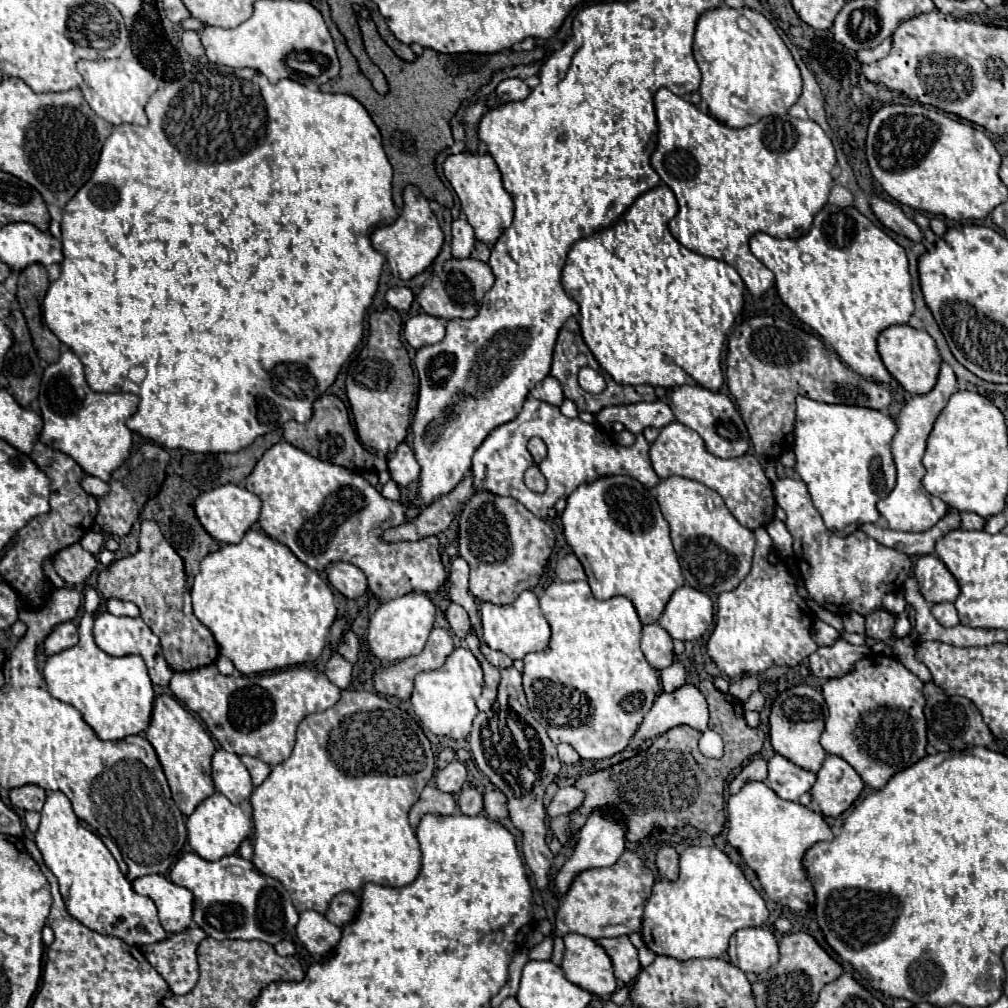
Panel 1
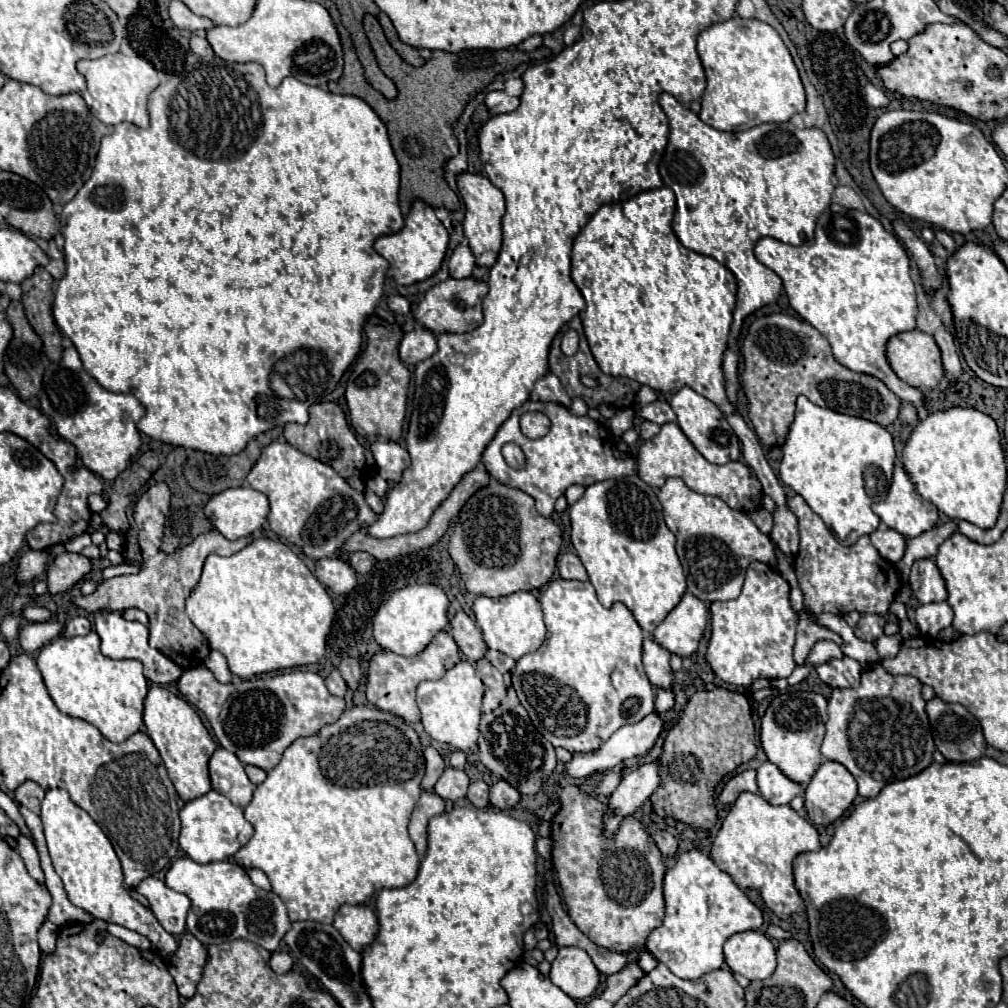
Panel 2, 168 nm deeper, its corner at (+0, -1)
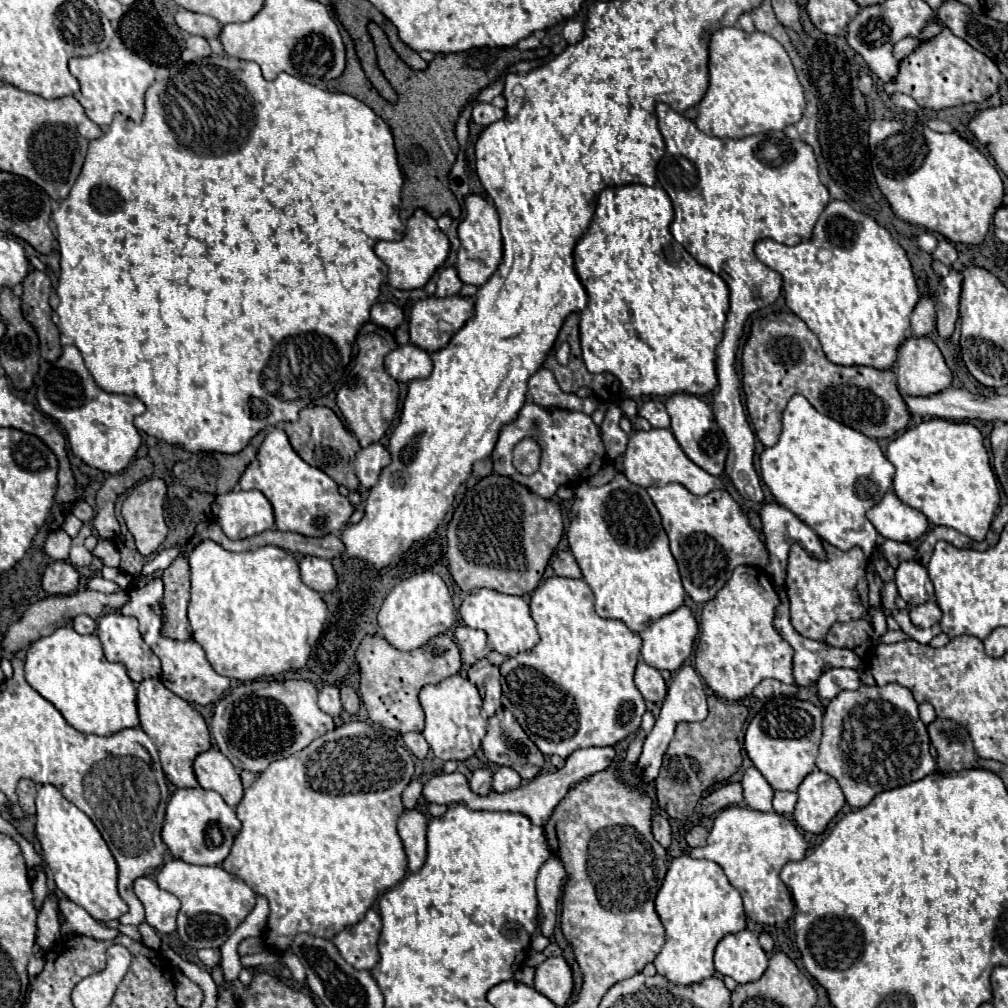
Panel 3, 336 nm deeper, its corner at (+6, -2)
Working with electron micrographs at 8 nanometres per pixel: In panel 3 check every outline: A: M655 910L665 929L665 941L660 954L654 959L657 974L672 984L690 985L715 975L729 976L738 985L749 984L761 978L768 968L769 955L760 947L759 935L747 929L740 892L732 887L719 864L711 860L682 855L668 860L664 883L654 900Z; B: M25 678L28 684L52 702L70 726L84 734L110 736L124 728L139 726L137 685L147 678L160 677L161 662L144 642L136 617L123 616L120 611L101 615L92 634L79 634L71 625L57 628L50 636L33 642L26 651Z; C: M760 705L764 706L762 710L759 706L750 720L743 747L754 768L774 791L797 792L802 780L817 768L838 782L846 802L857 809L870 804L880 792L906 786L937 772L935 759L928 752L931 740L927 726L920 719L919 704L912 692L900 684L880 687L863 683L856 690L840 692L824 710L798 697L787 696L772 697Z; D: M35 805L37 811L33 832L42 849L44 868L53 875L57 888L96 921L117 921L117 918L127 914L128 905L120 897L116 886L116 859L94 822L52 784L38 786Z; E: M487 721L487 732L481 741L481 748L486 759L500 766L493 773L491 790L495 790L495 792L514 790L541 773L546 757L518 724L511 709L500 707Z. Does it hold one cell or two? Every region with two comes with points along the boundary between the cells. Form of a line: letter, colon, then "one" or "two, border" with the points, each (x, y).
A: two, border (746, 929), (728, 933), (715, 946), (712, 958), (717, 974)
B: two, border (95, 632), (105, 656), (110, 661), (118, 661), (136, 685)
C: two, border (824, 710), (822, 712), (822, 734), (814, 761), (816, 767)
D: one
E: two, border (500, 766), (508, 765), (524, 781)

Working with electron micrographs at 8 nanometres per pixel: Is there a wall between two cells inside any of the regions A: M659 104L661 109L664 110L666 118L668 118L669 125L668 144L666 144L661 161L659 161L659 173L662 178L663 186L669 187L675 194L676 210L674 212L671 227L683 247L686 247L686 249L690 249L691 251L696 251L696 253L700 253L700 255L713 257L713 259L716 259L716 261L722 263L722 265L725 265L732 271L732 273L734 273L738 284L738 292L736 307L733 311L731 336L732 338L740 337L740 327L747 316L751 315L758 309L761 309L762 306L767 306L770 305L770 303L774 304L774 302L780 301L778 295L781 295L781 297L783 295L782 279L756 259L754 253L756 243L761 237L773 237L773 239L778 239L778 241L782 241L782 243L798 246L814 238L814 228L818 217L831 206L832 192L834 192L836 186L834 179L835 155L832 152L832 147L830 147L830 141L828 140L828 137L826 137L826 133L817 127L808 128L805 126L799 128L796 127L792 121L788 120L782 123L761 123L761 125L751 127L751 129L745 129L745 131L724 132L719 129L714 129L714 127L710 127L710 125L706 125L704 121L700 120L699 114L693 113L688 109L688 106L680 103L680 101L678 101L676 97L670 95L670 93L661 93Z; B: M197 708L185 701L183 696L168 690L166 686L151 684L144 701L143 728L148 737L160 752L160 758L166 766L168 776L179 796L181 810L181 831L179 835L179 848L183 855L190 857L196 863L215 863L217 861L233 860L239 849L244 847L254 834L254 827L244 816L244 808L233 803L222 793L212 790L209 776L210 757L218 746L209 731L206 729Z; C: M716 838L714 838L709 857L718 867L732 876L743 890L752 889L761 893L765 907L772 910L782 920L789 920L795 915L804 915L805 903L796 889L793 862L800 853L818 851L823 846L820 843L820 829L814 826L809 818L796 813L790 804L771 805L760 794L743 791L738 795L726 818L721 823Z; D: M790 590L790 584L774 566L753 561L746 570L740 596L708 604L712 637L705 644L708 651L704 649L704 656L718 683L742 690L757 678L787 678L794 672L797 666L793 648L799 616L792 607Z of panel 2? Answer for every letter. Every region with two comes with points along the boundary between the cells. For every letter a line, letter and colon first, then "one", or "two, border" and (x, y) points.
A: one
B: two, border (211, 790), (196, 797), (182, 803)
C: one
D: one

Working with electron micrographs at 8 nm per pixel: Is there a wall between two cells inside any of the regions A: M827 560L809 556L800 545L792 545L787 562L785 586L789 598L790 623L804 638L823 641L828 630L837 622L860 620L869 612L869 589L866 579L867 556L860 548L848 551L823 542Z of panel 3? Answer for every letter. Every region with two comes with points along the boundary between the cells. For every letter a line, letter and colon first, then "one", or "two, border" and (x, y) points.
A: one

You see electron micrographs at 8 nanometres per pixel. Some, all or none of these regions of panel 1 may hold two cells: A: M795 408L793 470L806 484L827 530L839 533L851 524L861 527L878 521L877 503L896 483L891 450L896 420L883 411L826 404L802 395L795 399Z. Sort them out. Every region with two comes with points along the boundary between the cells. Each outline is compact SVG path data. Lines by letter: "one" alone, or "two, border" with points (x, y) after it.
A: one

